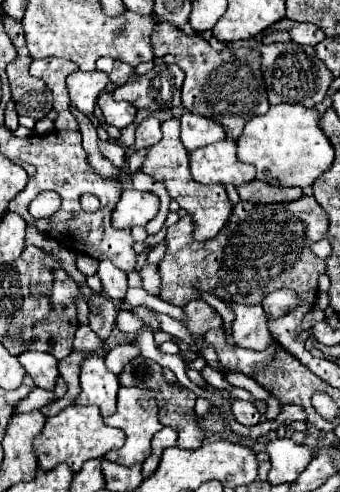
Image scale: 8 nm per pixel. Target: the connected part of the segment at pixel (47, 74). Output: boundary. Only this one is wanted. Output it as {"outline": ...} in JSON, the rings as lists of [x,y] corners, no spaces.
{"outline":[[[50,57],[50,59],[34,59],[30,65],[30,75],[40,77],[46,87],[54,95],[54,111],[56,111],[56,129],[78,129],[78,121],[70,111],[70,99],[66,89],[66,77],[78,71],[78,65],[66,59]]]}

